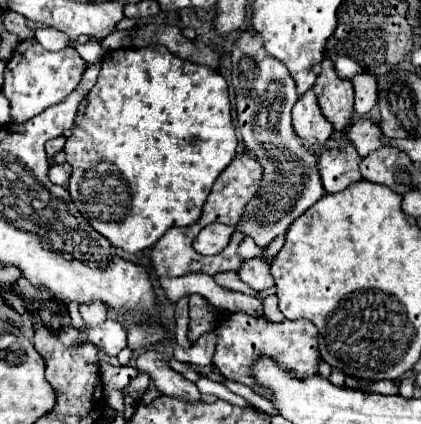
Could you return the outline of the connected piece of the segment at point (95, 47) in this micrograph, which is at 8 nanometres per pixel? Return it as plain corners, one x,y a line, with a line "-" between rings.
70,42
70,44
74,44
74,48
78,50
78,54
80,54
88,64
92,64
92,62
96,62
96,60
100,60
100,58
104,56
104,50
100,48
98,42
88,42
88,44

